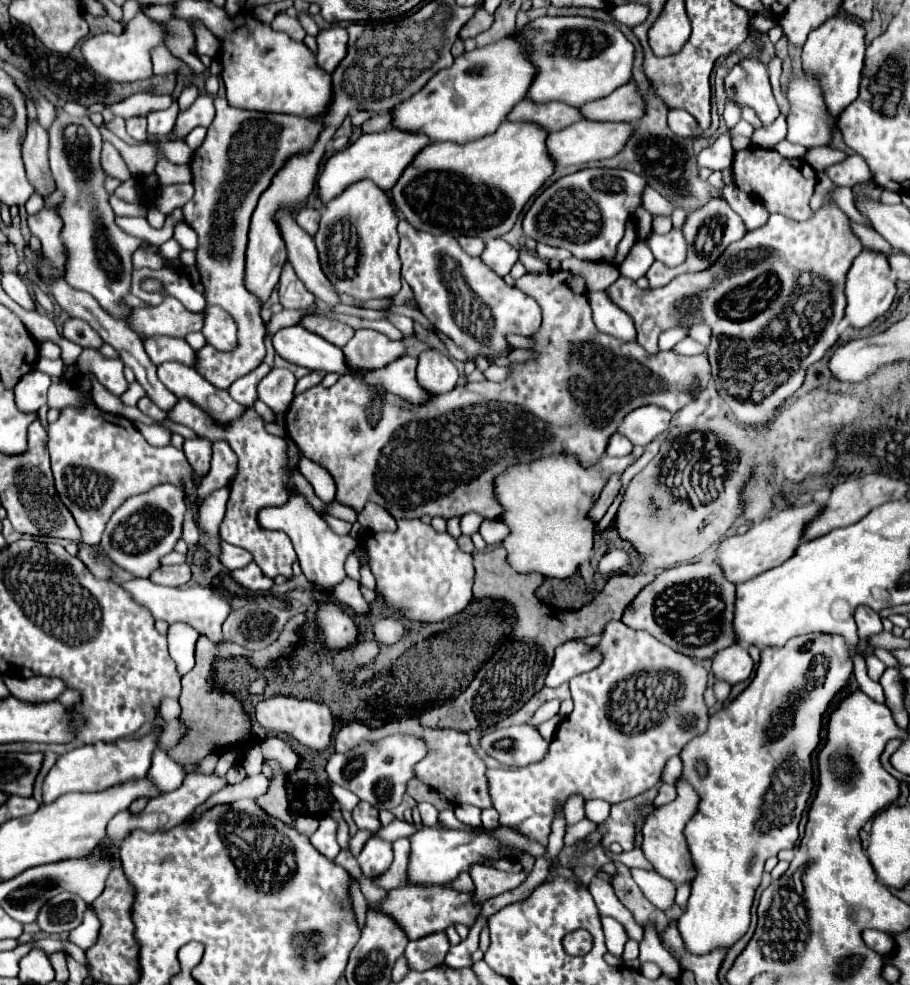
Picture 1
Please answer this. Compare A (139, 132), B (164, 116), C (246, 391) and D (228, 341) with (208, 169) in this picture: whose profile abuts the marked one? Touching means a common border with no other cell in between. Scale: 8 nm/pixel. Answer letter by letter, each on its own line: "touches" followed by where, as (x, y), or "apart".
A: apart
B: apart
C: touches (245, 374)
D: touches (233, 319)

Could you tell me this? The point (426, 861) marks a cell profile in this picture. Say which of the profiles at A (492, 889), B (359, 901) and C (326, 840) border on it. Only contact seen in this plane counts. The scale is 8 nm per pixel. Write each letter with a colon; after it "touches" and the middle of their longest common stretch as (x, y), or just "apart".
A: touches (474, 863)
B: apart
C: apart

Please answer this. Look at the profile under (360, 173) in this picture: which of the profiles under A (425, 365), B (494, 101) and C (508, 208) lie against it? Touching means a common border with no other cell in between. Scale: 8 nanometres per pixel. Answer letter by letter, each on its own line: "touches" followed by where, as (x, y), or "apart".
A: apart
B: touches (411, 131)
C: touches (407, 165)

